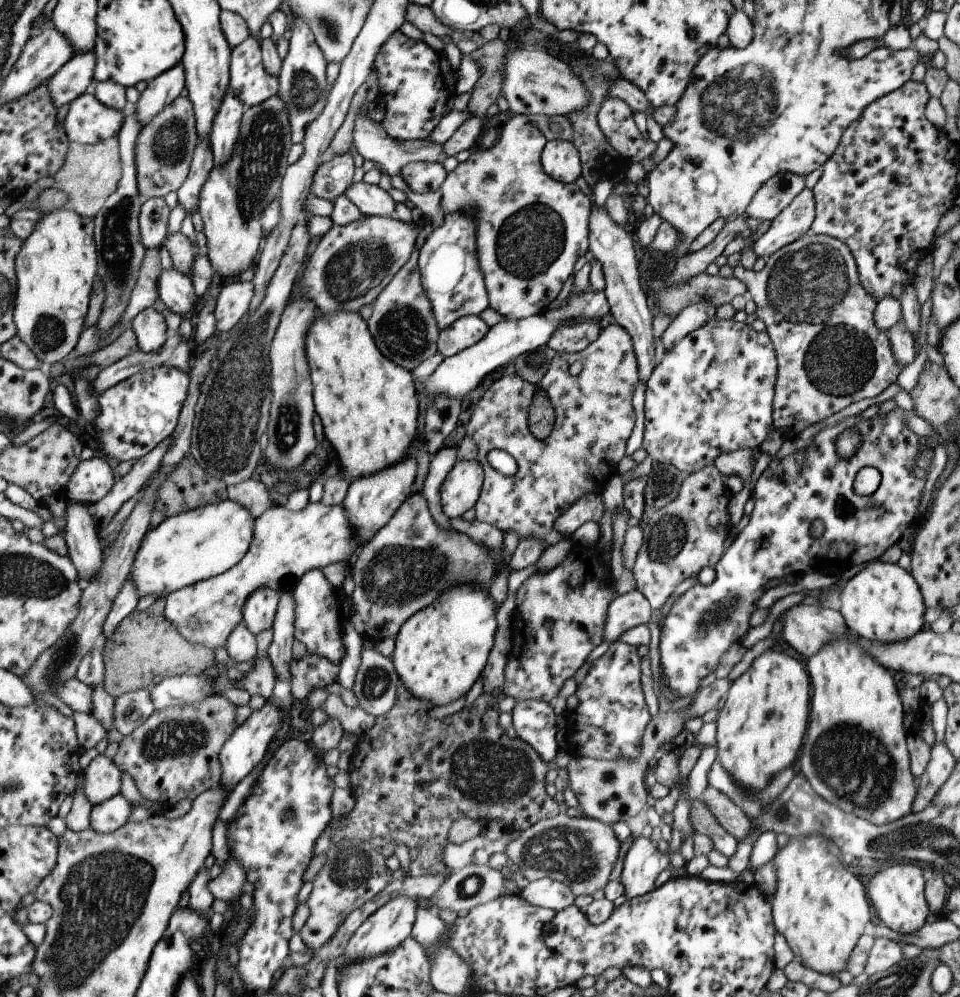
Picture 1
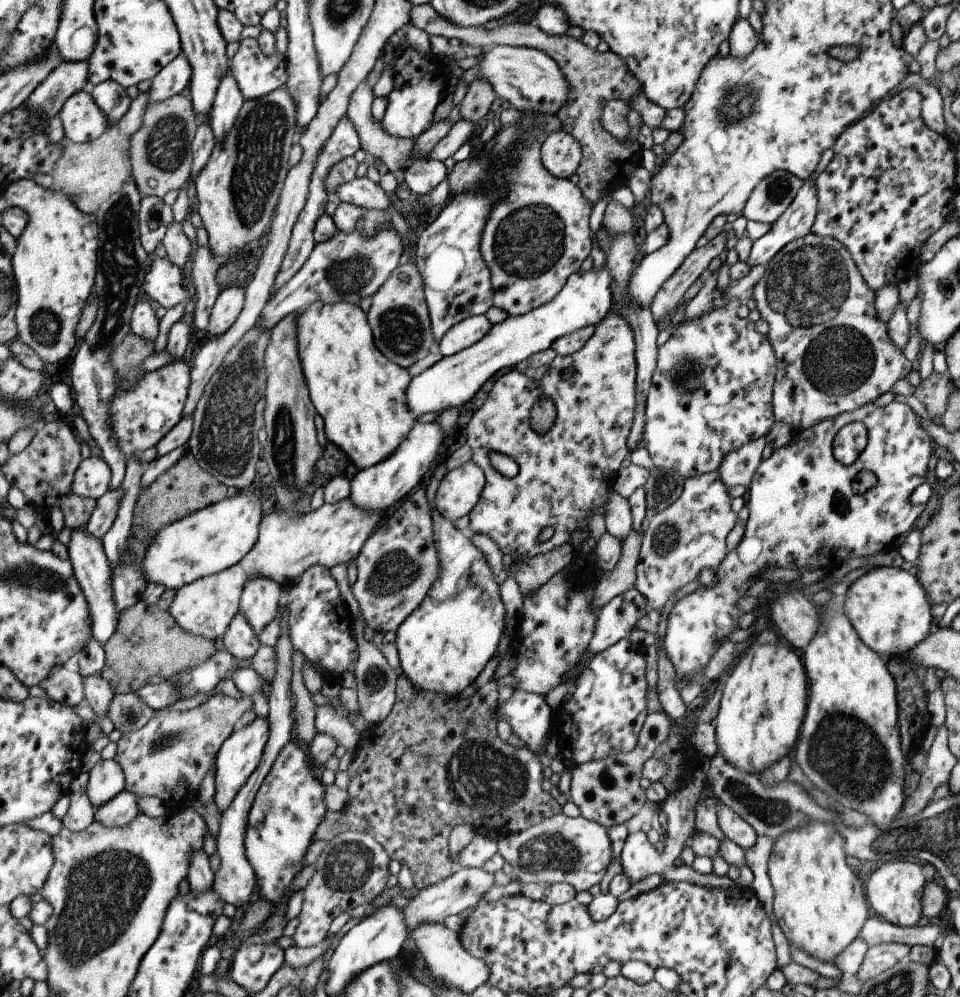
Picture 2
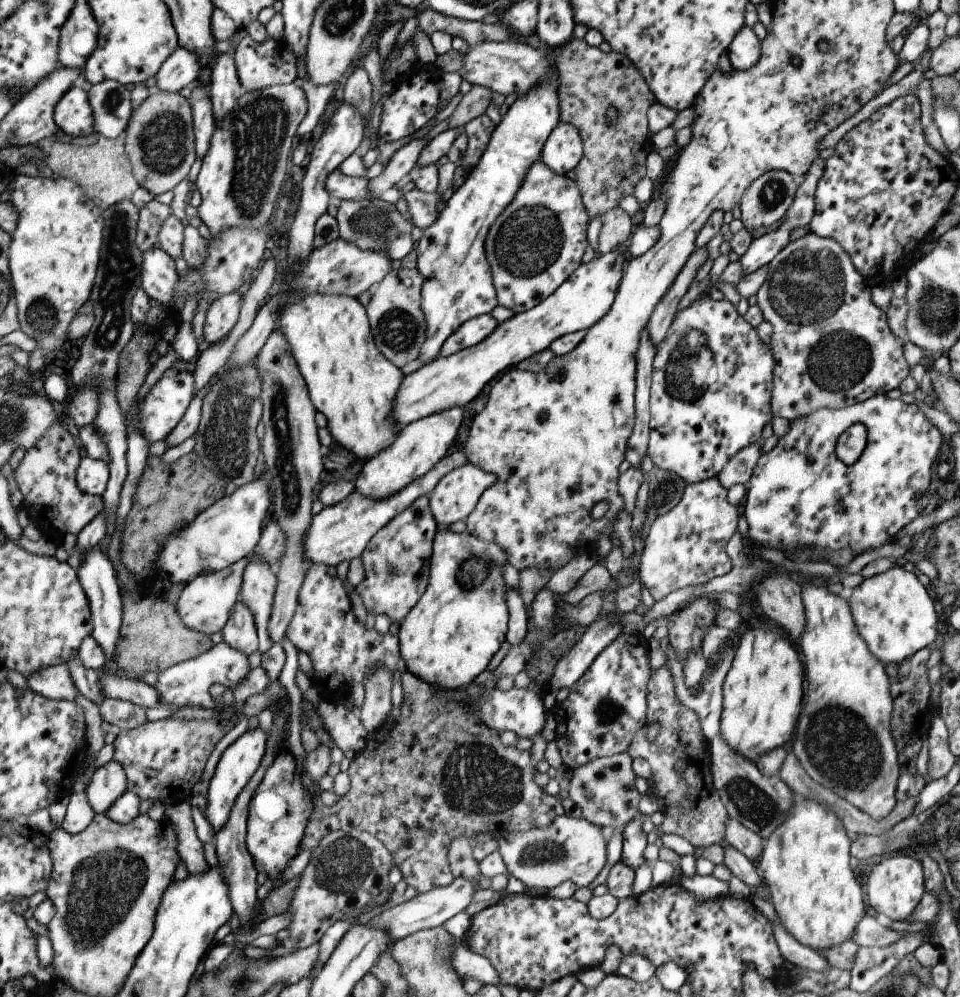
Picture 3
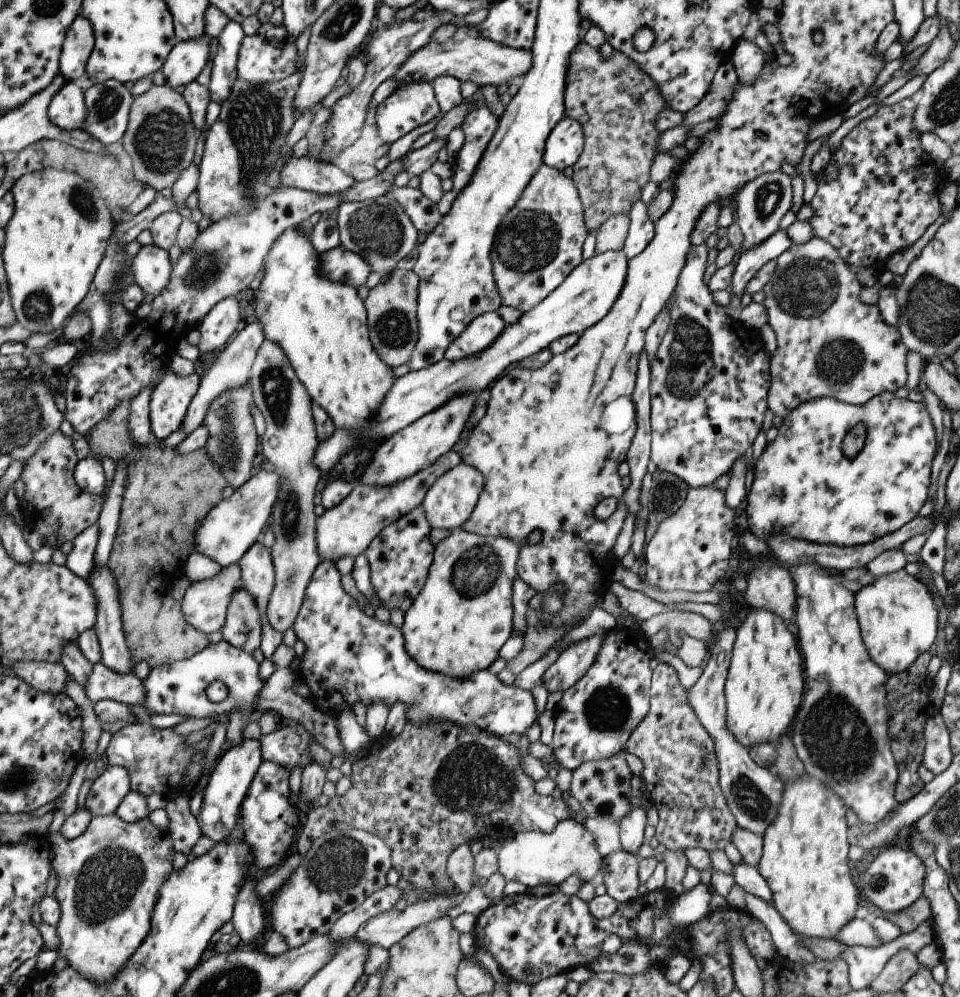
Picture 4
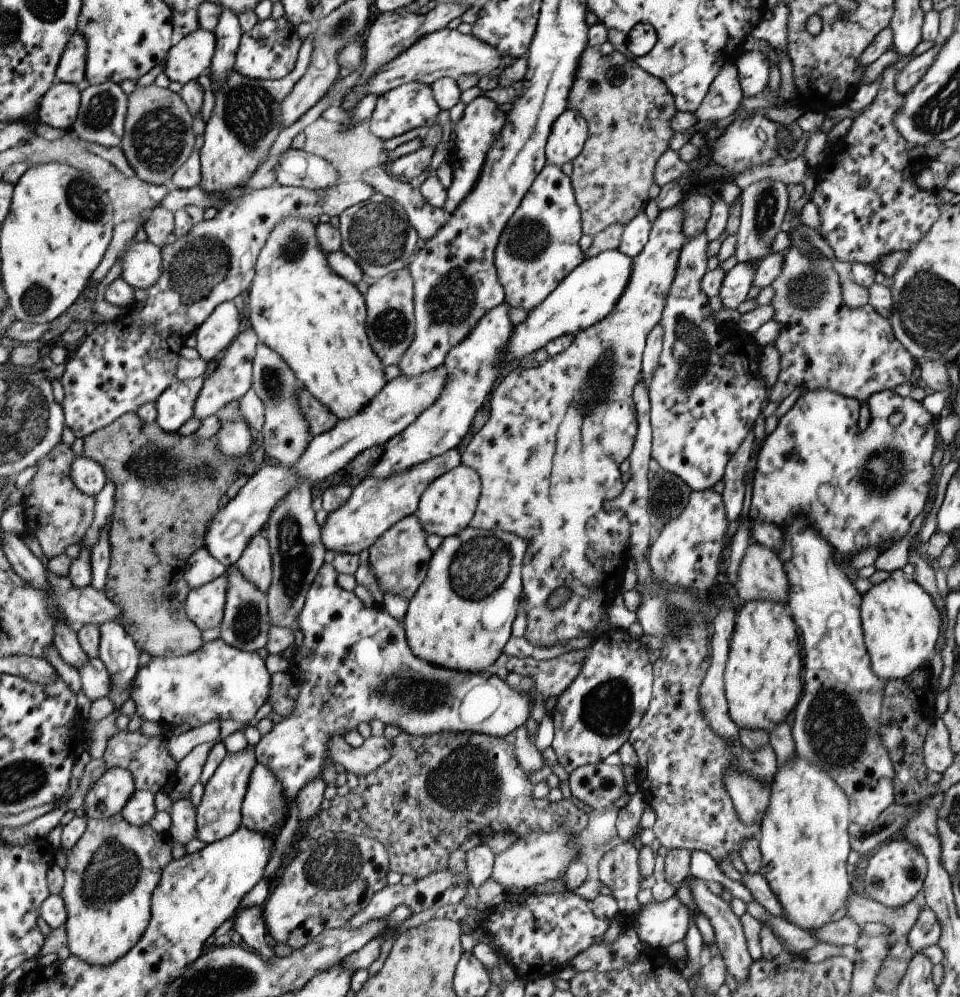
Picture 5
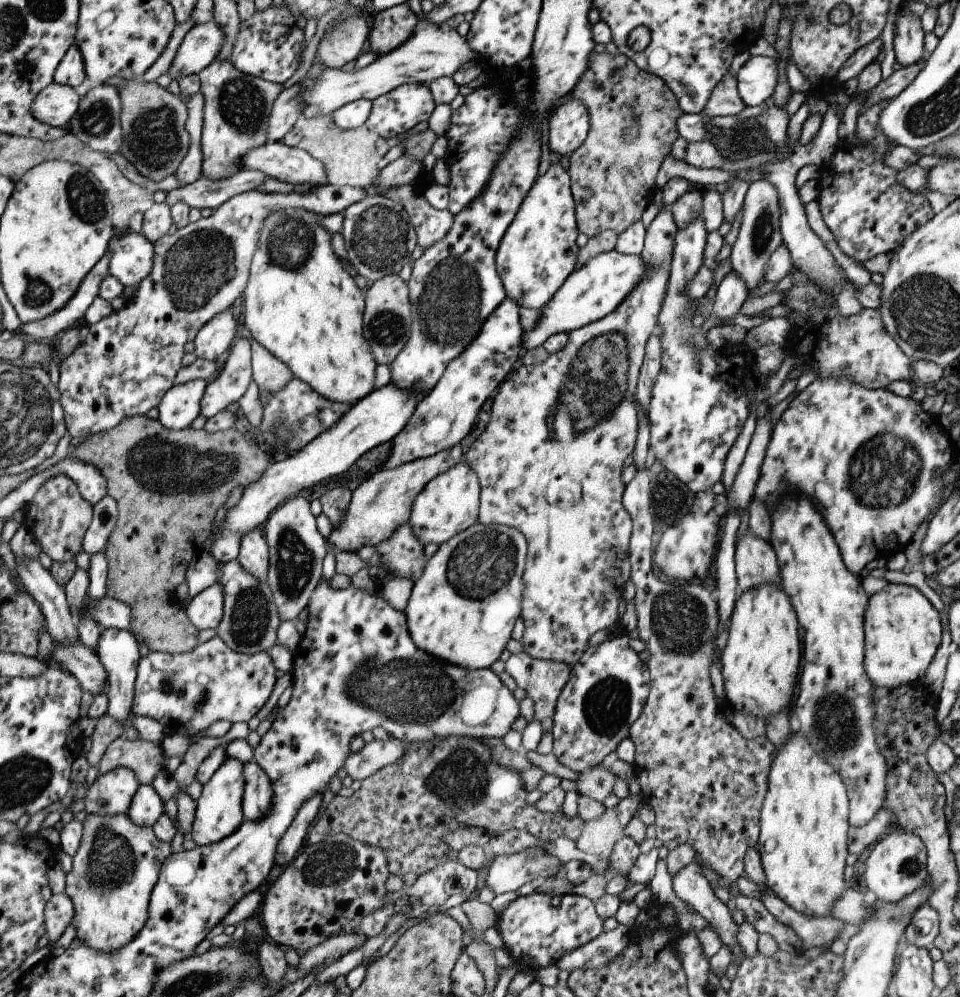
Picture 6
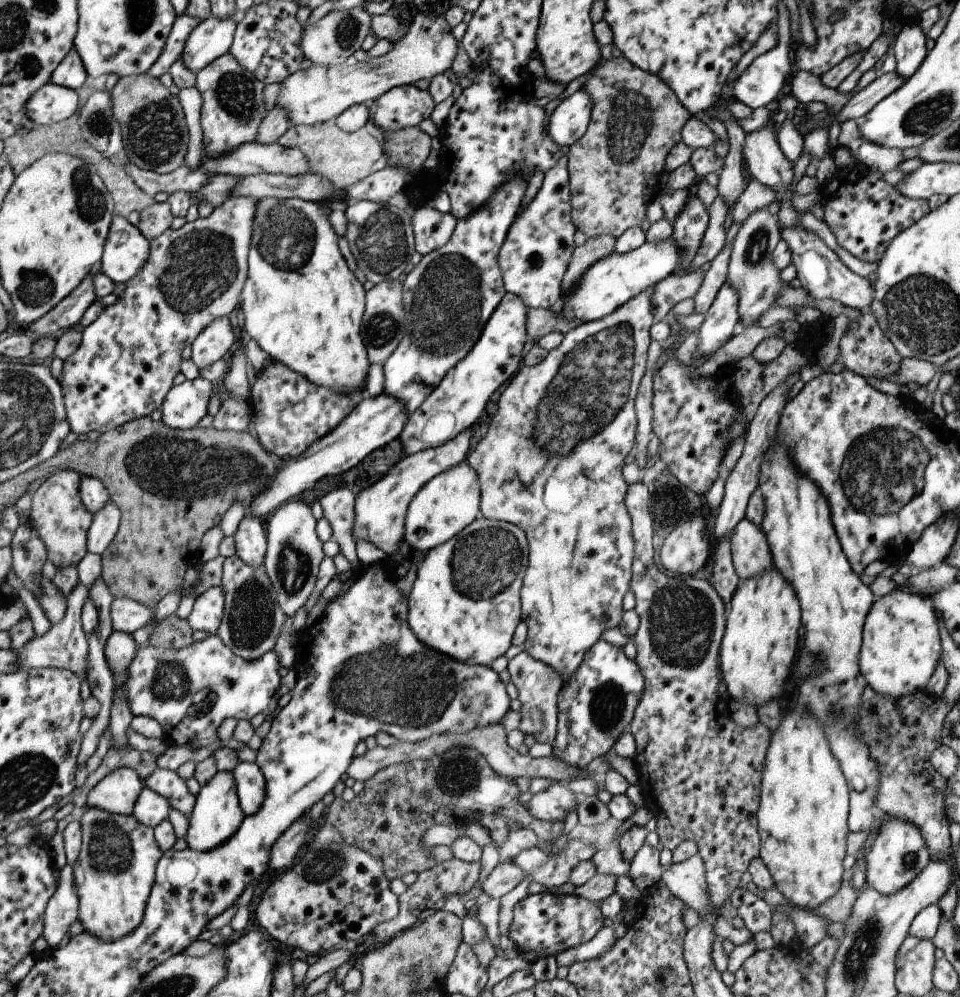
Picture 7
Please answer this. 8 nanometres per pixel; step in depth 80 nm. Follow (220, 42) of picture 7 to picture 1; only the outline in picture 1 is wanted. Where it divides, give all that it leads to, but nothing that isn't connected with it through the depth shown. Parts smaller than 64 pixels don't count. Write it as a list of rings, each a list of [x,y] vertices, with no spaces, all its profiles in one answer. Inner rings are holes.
[[[180,64],[172,66],[165,72],[158,74],[153,80],[146,82],[147,86],[139,93],[139,98],[131,106],[137,122],[143,127],[158,114],[160,110],[163,110],[164,106],[171,104],[174,98],[177,98],[179,92],[184,87],[184,74]]]

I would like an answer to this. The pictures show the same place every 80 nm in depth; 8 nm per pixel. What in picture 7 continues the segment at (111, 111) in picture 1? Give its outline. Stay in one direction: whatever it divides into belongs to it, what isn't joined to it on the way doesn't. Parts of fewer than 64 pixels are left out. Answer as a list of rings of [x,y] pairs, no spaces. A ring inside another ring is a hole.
[[[51,82],[40,86],[25,103],[26,115],[36,124],[57,124],[78,110],[78,98],[72,88]]]

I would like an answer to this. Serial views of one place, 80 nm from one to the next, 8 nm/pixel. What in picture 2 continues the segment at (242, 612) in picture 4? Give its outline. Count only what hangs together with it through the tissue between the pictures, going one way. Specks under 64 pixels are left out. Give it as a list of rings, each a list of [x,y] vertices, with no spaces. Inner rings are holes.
[[[237,613],[229,623],[228,629],[222,636],[224,649],[231,653],[236,660],[247,660],[255,654],[259,647],[256,634],[251,630],[241,613]]]

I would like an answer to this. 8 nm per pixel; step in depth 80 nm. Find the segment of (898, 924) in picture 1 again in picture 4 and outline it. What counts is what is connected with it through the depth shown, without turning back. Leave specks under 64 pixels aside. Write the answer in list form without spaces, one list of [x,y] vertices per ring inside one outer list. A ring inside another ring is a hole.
[[[891,844],[881,848],[861,878],[859,892],[878,911],[896,913],[906,909],[922,895],[922,880],[925,874],[921,859],[910,850],[903,850]]]

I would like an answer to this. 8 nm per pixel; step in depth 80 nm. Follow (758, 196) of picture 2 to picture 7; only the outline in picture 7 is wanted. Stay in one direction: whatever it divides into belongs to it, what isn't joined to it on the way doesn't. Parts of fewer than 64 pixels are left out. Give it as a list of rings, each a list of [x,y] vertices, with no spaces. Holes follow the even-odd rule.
[[[762,207],[751,212],[740,224],[731,242],[731,252],[725,283],[738,292],[738,320],[744,327],[753,325],[757,316],[772,305],[775,293],[781,285],[779,271],[771,260],[771,253],[781,239],[776,215]]]

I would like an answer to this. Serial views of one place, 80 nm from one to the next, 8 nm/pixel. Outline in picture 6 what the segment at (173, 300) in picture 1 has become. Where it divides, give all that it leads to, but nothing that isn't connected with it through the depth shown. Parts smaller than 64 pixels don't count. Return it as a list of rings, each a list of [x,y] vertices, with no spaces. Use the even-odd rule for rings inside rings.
[[[126,230],[125,233],[112,236],[107,245],[108,274],[119,280],[123,286],[136,286],[136,284],[151,272],[154,259],[153,245],[142,235]]]

